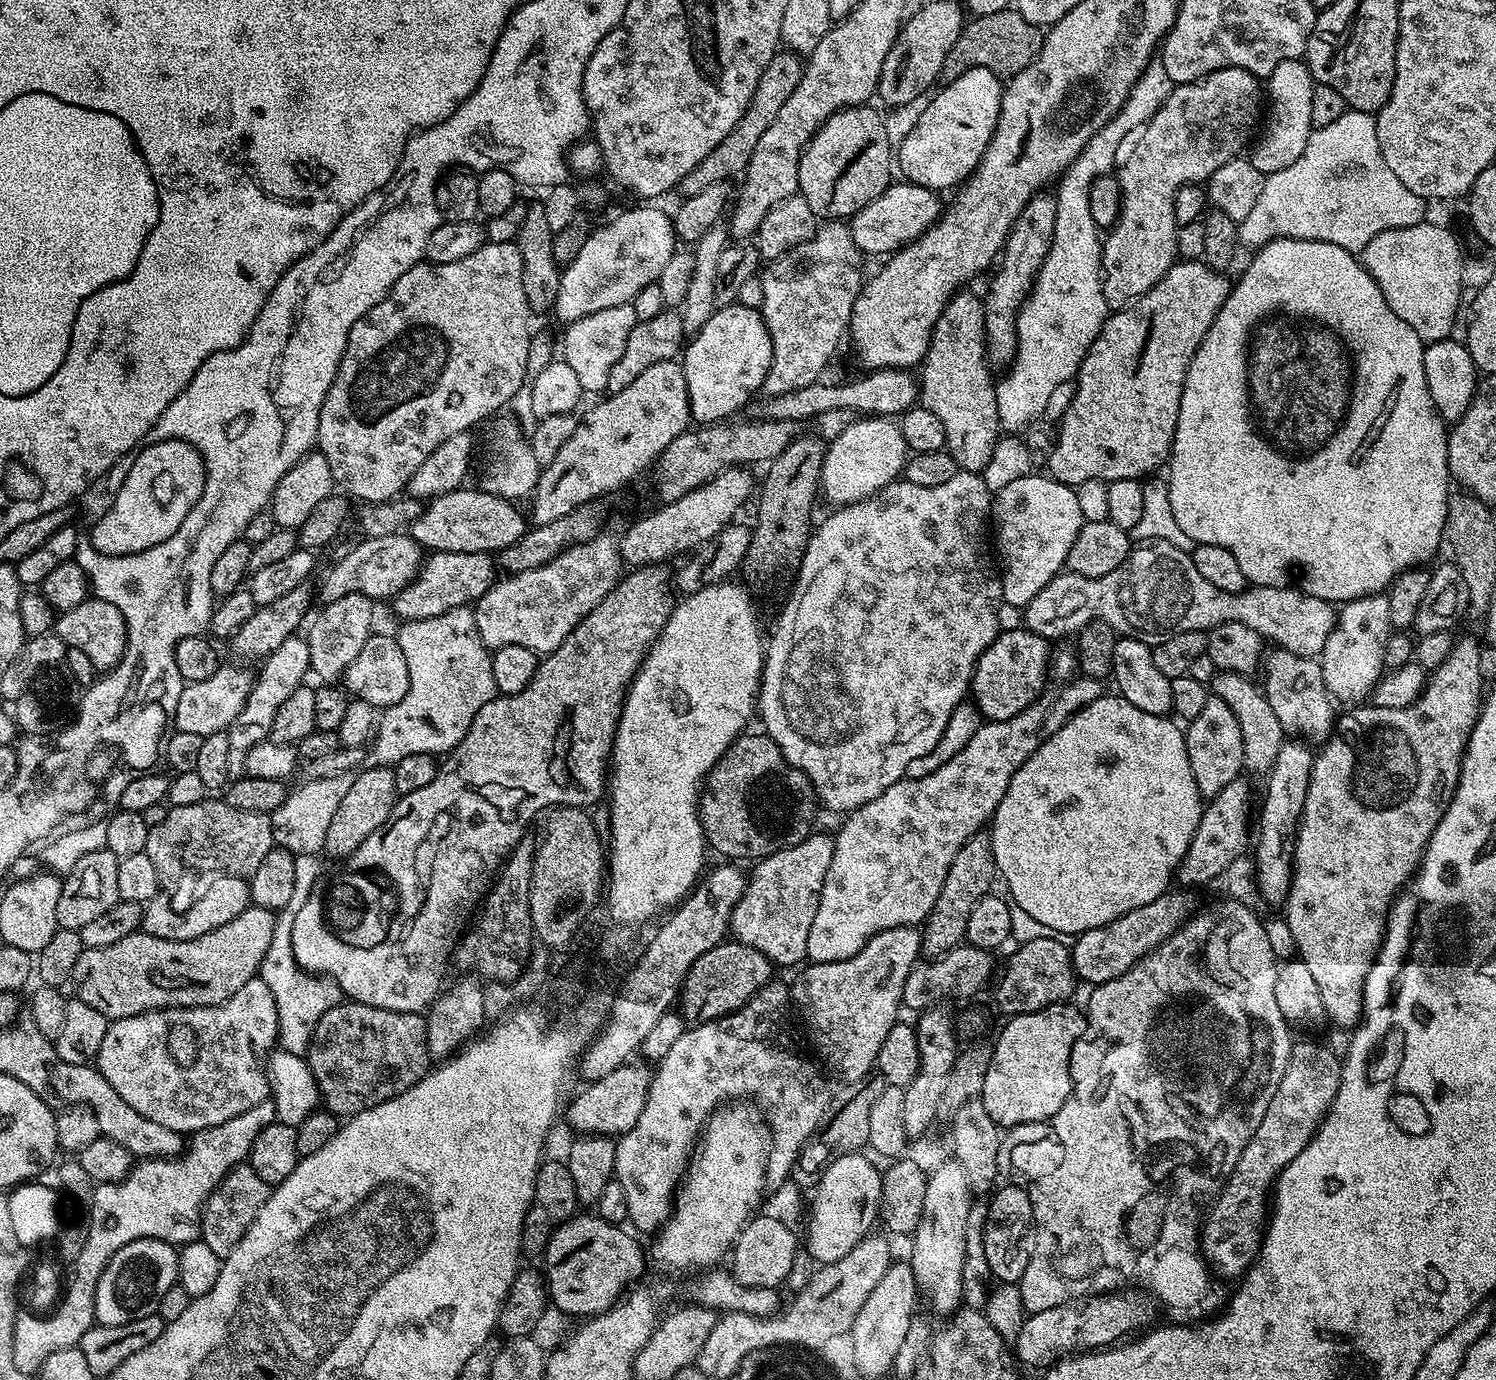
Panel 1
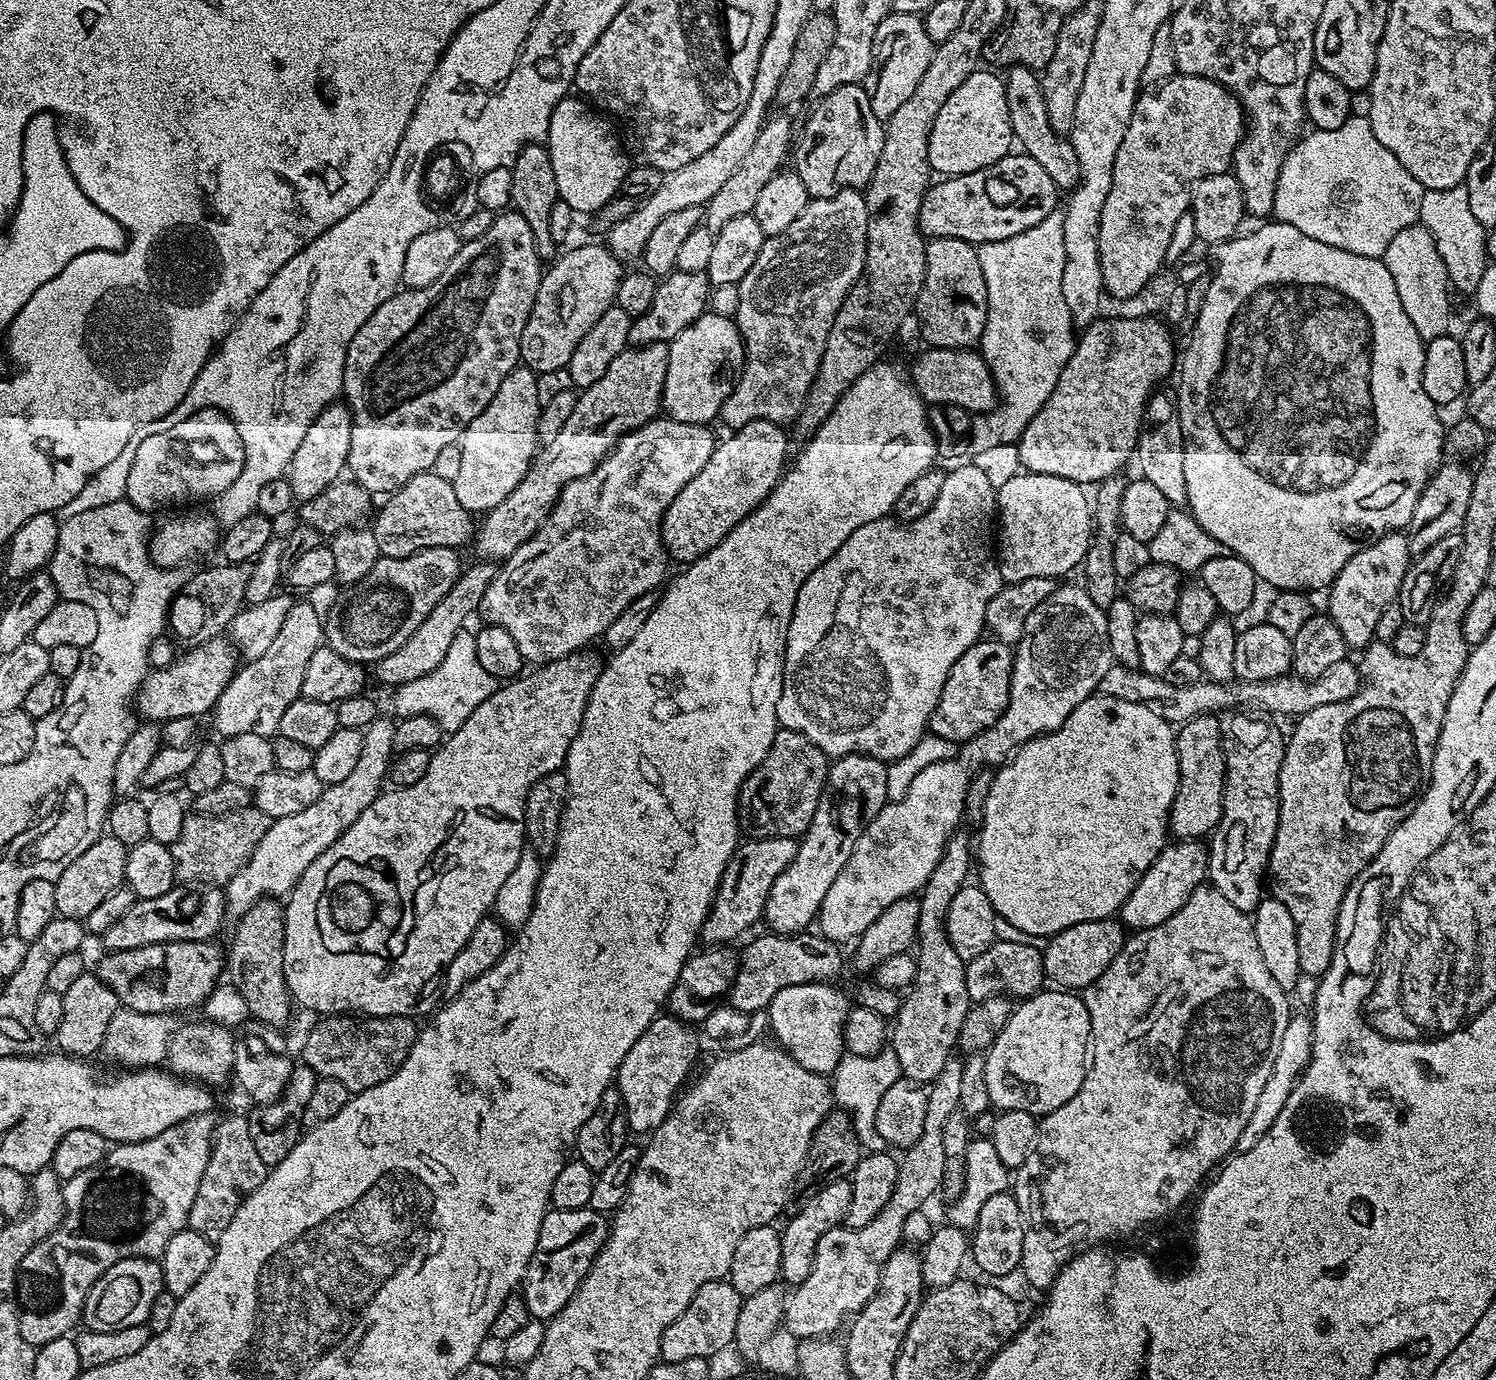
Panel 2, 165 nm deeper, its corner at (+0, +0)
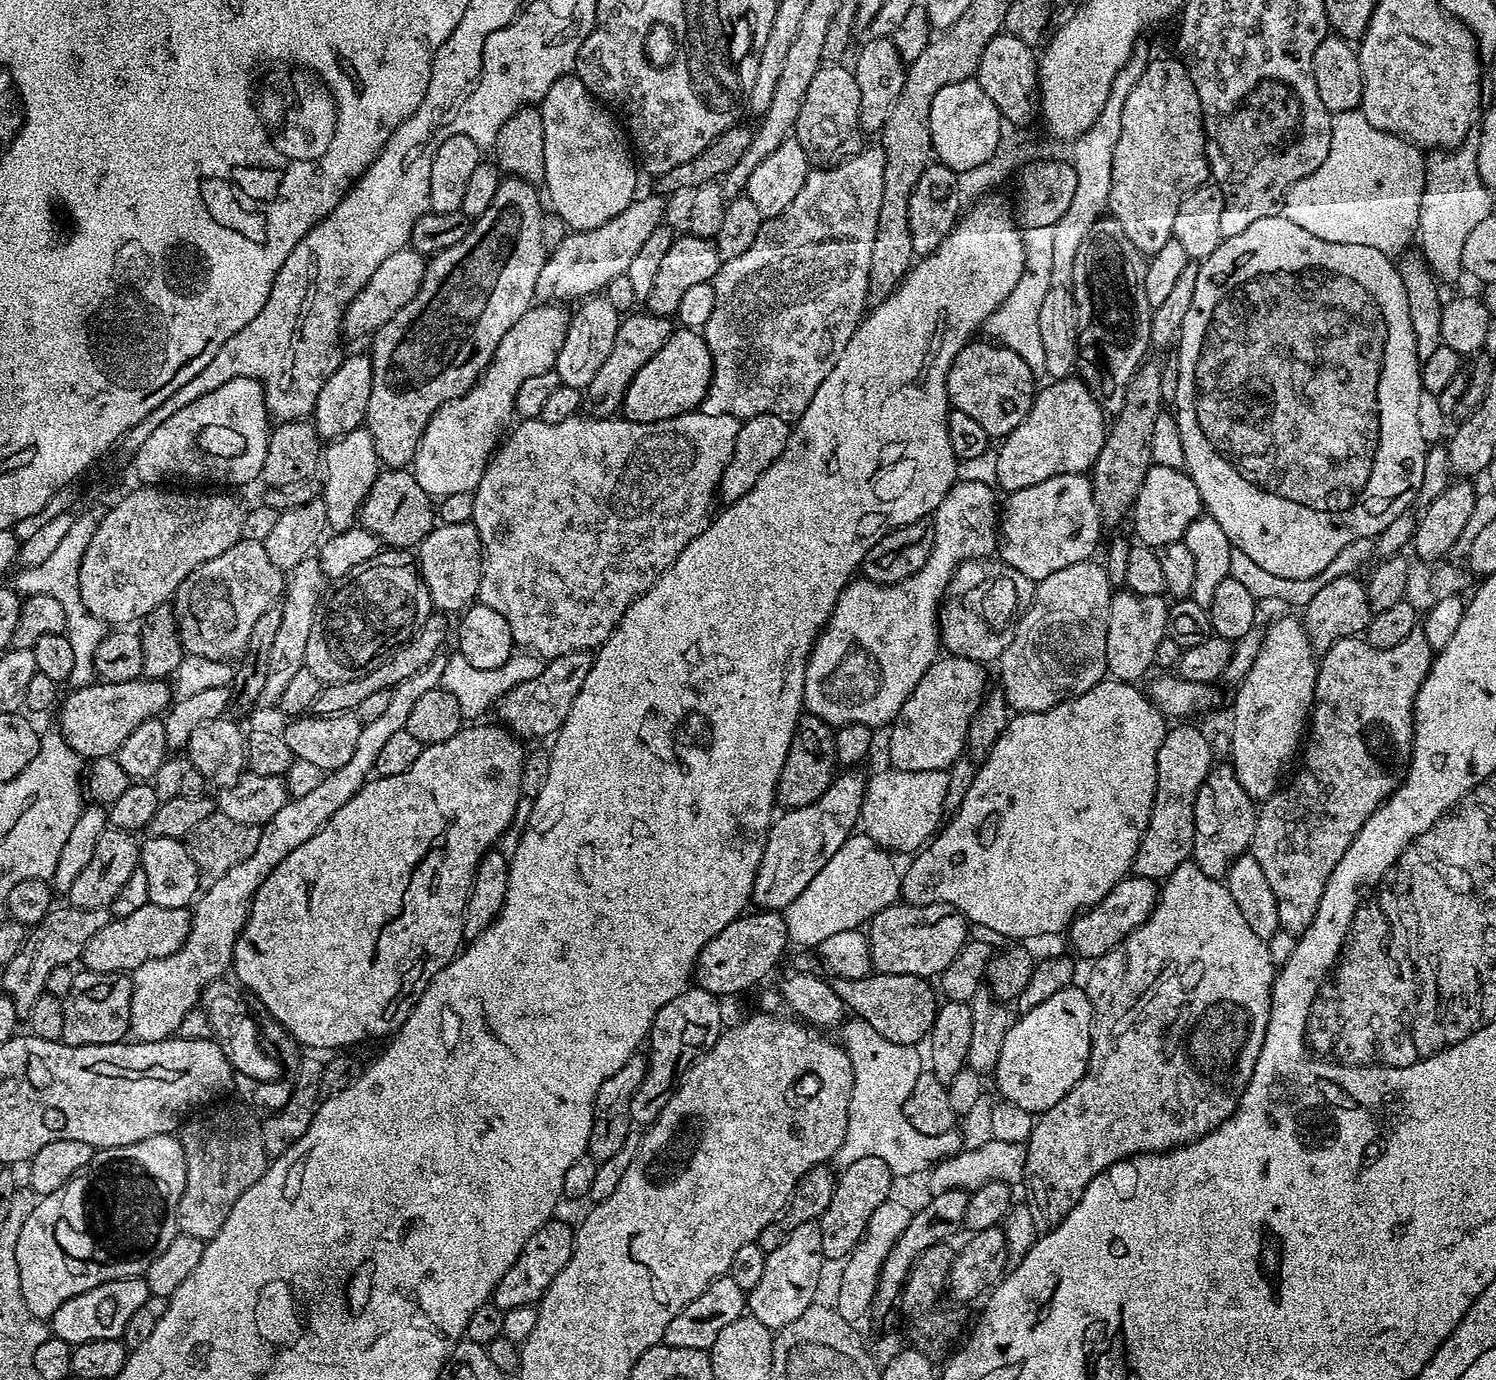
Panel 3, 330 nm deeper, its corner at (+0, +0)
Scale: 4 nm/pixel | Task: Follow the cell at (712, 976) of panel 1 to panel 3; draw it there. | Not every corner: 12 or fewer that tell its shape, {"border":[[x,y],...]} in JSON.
{"border":[[876,972],[837,979],[845,1009],[890,1042],[934,1026],[927,979]]}

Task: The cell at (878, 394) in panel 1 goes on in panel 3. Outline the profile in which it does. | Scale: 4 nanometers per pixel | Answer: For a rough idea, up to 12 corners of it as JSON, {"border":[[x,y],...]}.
{"border":[[970,342],[948,403],[990,438],[1027,418],[1037,377],[1014,350]]}

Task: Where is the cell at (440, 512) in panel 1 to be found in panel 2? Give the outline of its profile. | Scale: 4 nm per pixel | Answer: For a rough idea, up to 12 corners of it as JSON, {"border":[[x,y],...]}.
{"border":[[439,471],[414,474],[370,527],[381,556],[463,549],[474,516]]}

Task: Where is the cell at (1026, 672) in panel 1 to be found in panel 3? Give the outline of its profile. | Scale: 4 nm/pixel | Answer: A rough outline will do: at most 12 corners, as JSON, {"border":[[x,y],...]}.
{"border":[[981,661],[932,663],[890,725],[887,763],[942,772],[965,755]]}

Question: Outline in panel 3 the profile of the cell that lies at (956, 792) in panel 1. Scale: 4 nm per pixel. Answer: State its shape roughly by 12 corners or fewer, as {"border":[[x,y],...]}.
{"border":[[1083,560],[1035,585],[998,661],[1017,713],[1105,679],[1114,589]]}

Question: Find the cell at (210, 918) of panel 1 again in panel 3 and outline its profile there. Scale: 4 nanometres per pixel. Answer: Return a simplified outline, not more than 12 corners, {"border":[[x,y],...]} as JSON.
{"border":[[147,904],[90,942],[89,972],[130,974],[186,942],[188,908]]}

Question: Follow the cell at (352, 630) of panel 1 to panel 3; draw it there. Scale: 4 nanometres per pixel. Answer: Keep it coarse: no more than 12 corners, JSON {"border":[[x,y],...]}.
{"border":[[367,427],[323,449],[328,528],[357,523],[382,465]]}

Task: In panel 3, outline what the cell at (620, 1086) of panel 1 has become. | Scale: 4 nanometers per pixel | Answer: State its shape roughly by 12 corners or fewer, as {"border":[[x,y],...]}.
{"border":[[689,986],[652,1019],[630,1102],[652,1124],[714,1046],[721,997]]}

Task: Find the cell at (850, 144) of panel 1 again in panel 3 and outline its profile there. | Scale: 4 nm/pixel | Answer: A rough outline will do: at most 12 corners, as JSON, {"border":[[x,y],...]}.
{"border":[[821,66],[794,139],[830,168],[862,147],[855,71]]}

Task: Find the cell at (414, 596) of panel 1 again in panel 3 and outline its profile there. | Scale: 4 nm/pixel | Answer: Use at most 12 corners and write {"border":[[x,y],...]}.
{"border":[[413,553],[338,578],[304,666],[324,686],[370,674],[433,612]]}

